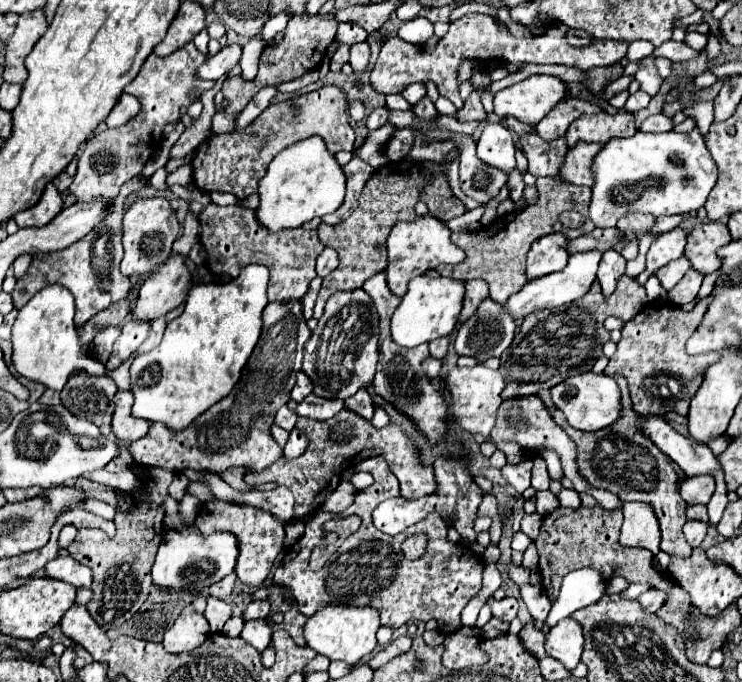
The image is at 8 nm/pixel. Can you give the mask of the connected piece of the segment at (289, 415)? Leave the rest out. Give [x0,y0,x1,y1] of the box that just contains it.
[274,405,298,431]

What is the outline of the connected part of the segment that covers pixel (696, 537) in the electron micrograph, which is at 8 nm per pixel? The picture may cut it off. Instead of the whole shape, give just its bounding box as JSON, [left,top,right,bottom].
[684,521,706,547]

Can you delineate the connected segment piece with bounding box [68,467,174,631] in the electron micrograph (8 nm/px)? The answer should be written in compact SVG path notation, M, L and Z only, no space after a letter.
M144 469L144 475L140 481L144 483L146 489L152 493L152 503L140 501L134 493L120 493L116 489L108 489L104 485L98 485L88 479L76 479L78 487L84 489L90 497L96 497L100 501L106 501L116 507L116 501L120 495L128 495L132 499L132 511L124 515L122 511L116 511L116 537L110 539L104 531L100 529L78 529L76 539L68 547L68 553L82 565L92 569L92 601L86 605L88 613L92 619L100 625L100 629L118 629L122 623L130 621L140 607L146 603L150 591L152 591L152 577L150 577L150 567L154 563L154 555L158 551L158 545L164 539L164 501L168 495L168 487L174 479L174 473L166 469Z

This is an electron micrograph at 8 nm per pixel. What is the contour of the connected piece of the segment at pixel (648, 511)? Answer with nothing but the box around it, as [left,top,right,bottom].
[620,503,660,553]

